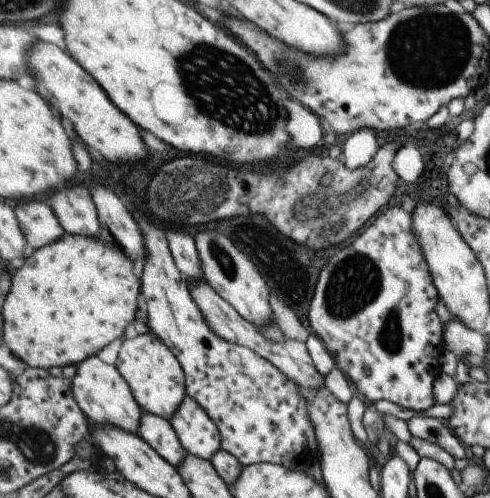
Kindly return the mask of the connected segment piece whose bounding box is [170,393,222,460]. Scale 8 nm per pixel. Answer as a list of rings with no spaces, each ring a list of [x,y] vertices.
[[[189,393],[174,417],[170,418],[170,423],[189,453],[211,460],[221,450],[222,436],[218,424]]]

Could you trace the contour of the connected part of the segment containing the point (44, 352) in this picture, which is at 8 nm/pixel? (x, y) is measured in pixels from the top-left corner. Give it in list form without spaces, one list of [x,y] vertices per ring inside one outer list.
[[[67,233],[59,240],[34,250],[31,256],[27,258],[27,264],[15,274],[13,286],[11,286],[11,292],[7,296],[7,304],[5,304],[5,310],[3,310],[3,314],[5,314],[4,319],[6,320],[6,323],[3,325],[4,342],[12,354],[17,356],[21,361],[25,361],[29,367],[50,370],[53,367],[63,368],[67,364],[82,363],[85,359],[89,359],[90,356],[95,356],[97,352],[101,352],[105,346],[109,346],[119,336],[123,336],[125,330],[127,330],[127,326],[141,318],[137,309],[137,298],[139,298],[139,294],[142,294],[140,267],[137,267],[135,261],[123,252],[117,242],[113,244],[113,242],[106,241],[105,239]]]

